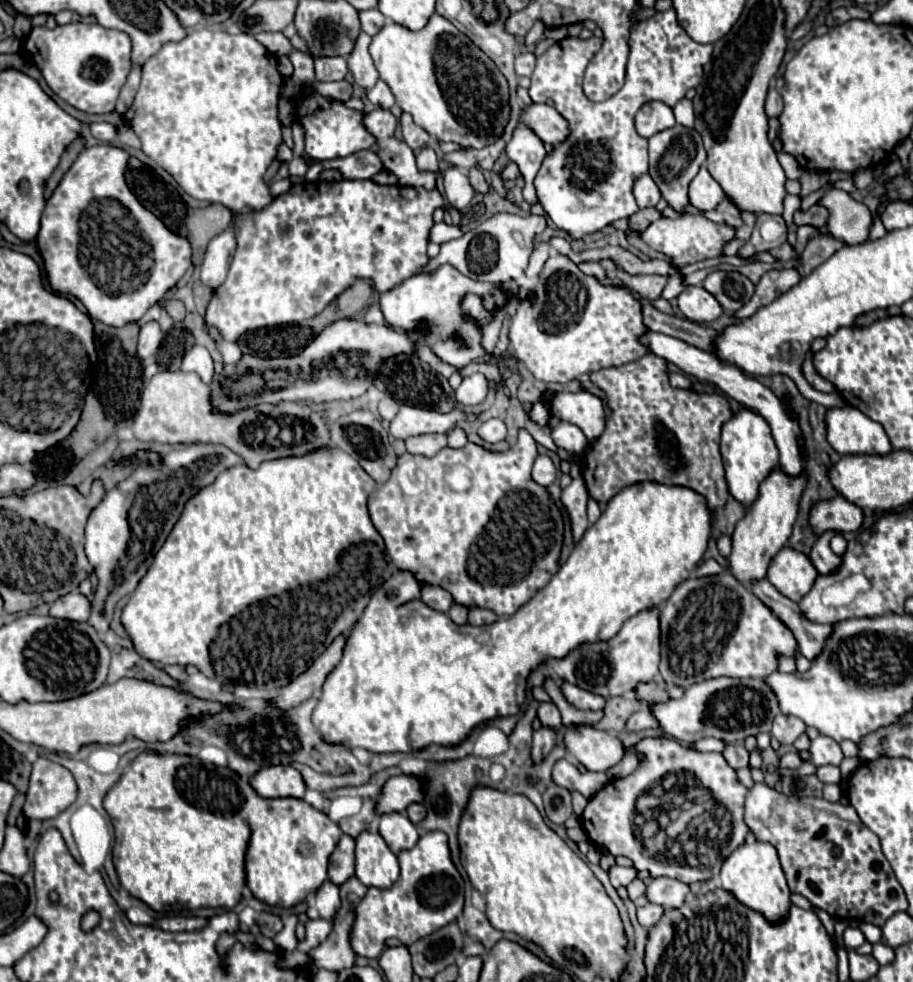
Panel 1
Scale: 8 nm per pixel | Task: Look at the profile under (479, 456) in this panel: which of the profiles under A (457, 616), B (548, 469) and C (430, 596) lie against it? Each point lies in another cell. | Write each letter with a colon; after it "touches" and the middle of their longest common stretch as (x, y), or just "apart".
A: touches (461, 605)
B: touches (532, 476)
C: touches (441, 588)

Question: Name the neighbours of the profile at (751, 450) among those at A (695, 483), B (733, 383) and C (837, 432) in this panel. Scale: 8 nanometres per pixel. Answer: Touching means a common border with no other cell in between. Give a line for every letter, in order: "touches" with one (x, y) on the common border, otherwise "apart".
A: touches (721, 454)
B: touches (769, 428)
C: apart

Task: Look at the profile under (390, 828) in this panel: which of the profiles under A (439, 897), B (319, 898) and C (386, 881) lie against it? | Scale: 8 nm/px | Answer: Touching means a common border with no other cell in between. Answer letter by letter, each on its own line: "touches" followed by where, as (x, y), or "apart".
A: touches (412, 846)
B: apart
C: touches (386, 844)

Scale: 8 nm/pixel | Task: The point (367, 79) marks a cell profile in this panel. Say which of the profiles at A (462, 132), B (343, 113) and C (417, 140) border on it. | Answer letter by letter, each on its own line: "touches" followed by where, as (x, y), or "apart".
A: touches (373, 59)
B: apart
C: apart

